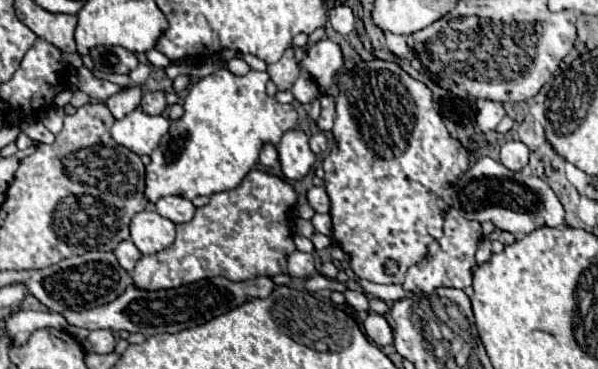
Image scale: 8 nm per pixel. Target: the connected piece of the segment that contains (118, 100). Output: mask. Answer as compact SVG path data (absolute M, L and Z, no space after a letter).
M128 86L128 88L122 88L122 92L110 96L106 106L110 108L110 112L116 120L122 120L126 114L130 114L132 110L138 108L140 98L142 98L140 86Z

